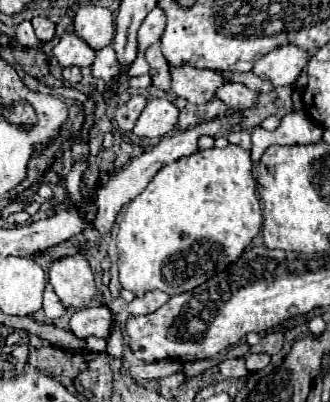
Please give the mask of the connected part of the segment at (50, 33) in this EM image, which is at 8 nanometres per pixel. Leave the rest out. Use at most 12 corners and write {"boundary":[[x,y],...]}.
{"boundary":[[34,17],[32,25],[40,41],[54,37],[56,25],[46,17]]}

